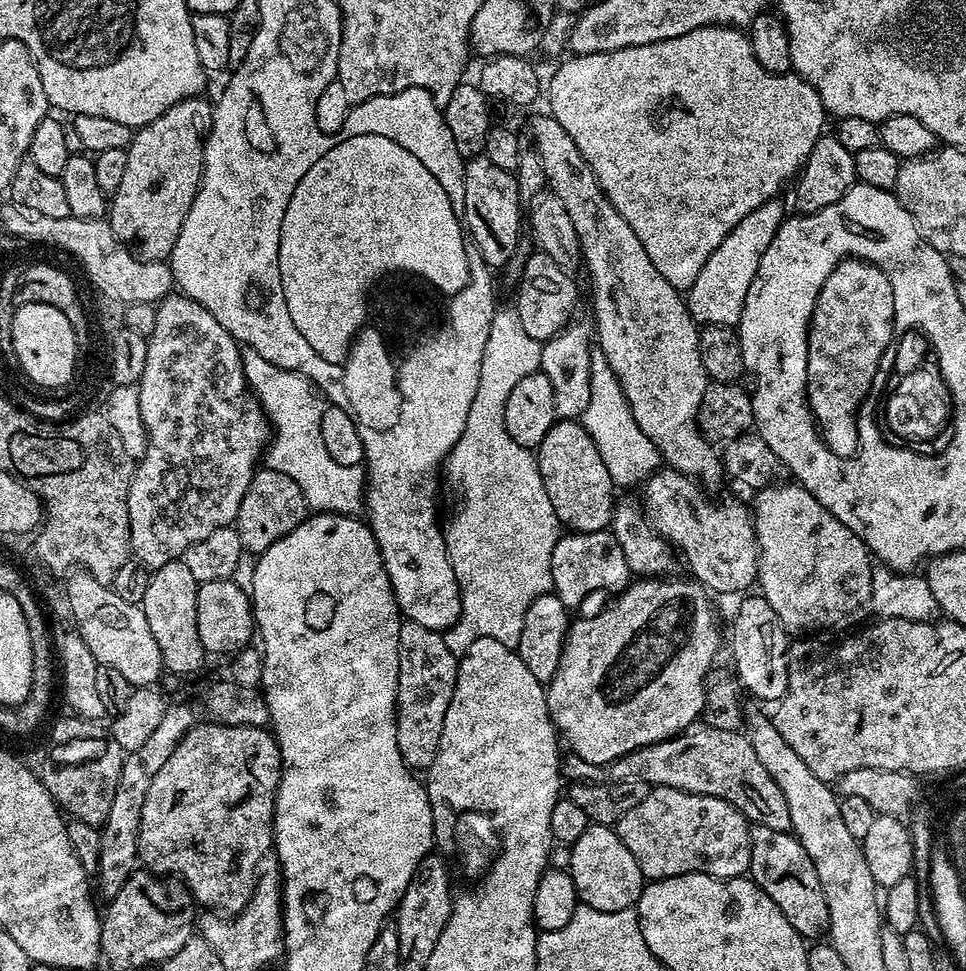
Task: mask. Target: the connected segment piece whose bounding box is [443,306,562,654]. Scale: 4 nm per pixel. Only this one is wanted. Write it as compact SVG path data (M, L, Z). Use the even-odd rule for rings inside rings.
M500 306L491 313L488 333L490 339L482 353L482 374L478 374L478 394L474 394L474 402L470 402L466 430L462 430L462 438L458 438L446 461L446 469L460 491L460 509L449 524L447 521L444 540L448 543L448 557L460 587L461 616L452 628L443 633L443 637L448 649L457 654L464 653L483 637L497 639L510 648L519 645L526 612L537 598L553 591L552 555L562 535L560 519L558 514L554 514L554 506L550 506L550 498L538 470L536 452L514 442L504 425L506 398L510 398L510 390L514 390L522 378L540 371L541 341L526 334L522 318L518 318L512 306Z

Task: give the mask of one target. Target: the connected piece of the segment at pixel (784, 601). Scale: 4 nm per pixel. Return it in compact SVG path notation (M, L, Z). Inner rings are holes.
M772 484L761 489L752 504L759 546L757 585L785 629L832 628L858 621L870 608L874 569L871 553L860 538L843 526L816 498L800 485Z

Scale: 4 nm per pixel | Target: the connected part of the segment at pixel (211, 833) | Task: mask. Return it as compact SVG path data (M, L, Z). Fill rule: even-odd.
M215 722L197 723L185 736L182 742L166 758L166 766L154 774L154 782L150 782L150 791L146 794L146 802L142 806L142 822L140 823L140 854L145 869L157 874L171 874L181 878L188 885L188 891L197 905L205 904L208 910L225 910L227 913L240 912L250 898L253 897L252 883L256 880L256 867L264 860L264 855L271 853L274 848L272 835L272 821L276 818L276 791L280 785L280 747L276 744L276 737L267 727L234 726Z

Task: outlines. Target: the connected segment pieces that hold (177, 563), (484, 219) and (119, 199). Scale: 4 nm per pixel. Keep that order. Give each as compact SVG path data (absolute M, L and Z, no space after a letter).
M183 559L171 560L166 566L155 569L146 586L142 605L146 622L150 622L150 634L154 634L154 642L158 642L165 669L176 676L188 676L198 671L206 659L202 638L198 638L197 587L194 574L190 574Z
M486 155L471 157L464 165L464 214L462 223L470 237L471 243L478 246L482 258L493 270L499 270L512 256L516 243L520 240L520 187L513 173L502 170L490 162Z
M204 98L180 100L166 110L154 122L144 125L133 135L128 145L126 171L116 193L110 198L106 223L123 244L133 249L142 260L159 260L171 257L174 242L186 222L186 214L194 202L204 173L204 141L212 119L213 105Z

